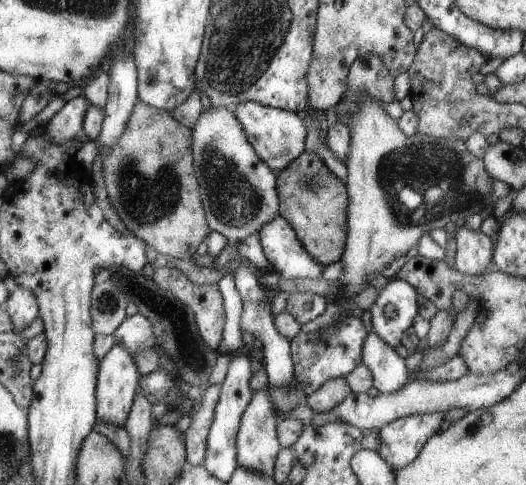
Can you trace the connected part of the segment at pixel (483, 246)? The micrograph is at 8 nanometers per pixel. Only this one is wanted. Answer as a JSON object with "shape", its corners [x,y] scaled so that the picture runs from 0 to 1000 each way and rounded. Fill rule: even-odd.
{"shape":[[[878,464],[865,476],[863,555],[886,567],[913,567],[933,540],[939,499],[932,489]]]}

